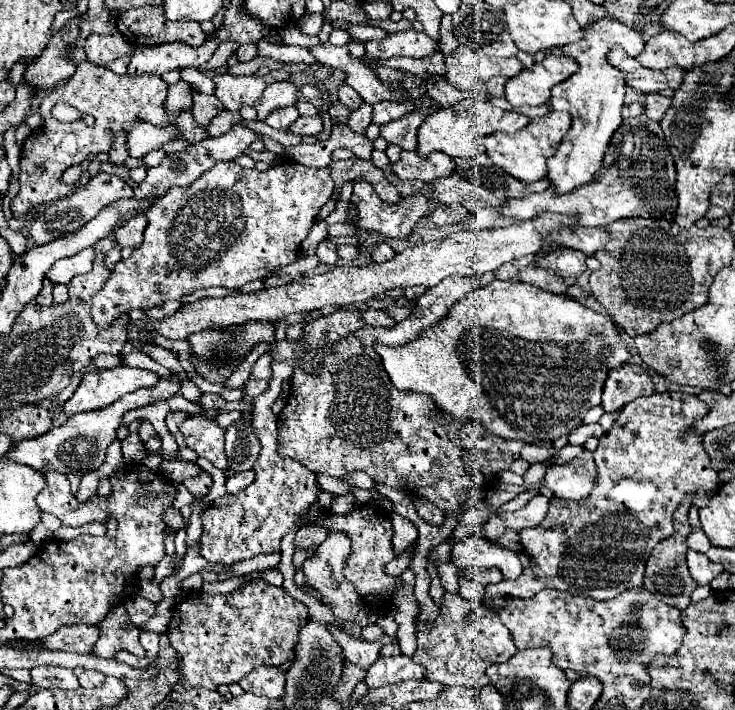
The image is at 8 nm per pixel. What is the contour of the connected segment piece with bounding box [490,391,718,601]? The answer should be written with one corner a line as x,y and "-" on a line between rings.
670,391
640,397
628,403
612,429
600,439
598,449
592,453
598,475
588,503
550,499
548,515
540,527
528,527
520,531
522,551
532,559
530,567
524,567
522,575
512,581
492,585
492,595
504,593
510,597
528,599
542,589
558,589
568,593
582,593
592,599
612,599
626,589
640,587
644,579
644,565
654,545
672,535
672,513
680,505
686,491
704,489
704,493
718,491
718,471
710,467
708,455
702,447
702,435
690,431
690,427
708,413
708,407
692,393

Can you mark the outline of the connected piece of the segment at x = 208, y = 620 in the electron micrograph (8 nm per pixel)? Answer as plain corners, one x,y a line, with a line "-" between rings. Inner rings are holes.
254,579
242,589
226,595
194,591
190,597
176,603
166,631
182,661
180,683
172,689
216,689
222,683
238,683
258,665
284,665
292,659
298,631
306,623
306,605
292,599
282,587
274,587
264,579

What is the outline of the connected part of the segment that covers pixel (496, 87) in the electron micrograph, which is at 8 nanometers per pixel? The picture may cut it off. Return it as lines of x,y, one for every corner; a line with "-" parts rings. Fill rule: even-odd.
492,77
488,81
488,93
492,97
496,97
496,99
504,99
504,87
506,87
506,83
508,83
508,79
504,79
504,77

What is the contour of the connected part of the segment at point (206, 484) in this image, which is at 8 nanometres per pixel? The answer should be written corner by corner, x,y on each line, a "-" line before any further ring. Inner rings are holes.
202,473
200,479
190,479
190,481
184,481
186,489
194,495
194,497
204,497
212,485
212,477
210,473

